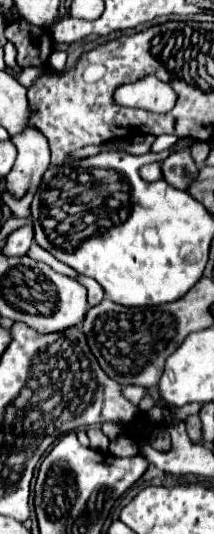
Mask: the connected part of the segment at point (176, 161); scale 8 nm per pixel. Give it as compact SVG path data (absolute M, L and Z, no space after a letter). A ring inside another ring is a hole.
M189 151L169 155L161 163L161 171L163 171L163 179L171 187L181 189L181 191L185 191L191 185L191 181L197 177L197 165L193 163Z

